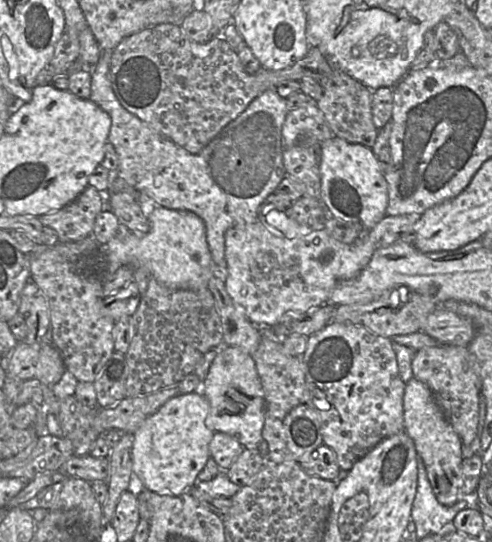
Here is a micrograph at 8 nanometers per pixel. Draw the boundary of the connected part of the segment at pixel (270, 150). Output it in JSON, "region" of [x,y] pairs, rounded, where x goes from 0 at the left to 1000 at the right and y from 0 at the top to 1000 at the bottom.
{"region":[[[209,92],[197,120],[185,133],[183,185],[193,188],[226,216],[220,249],[240,290],[240,323],[283,358],[317,373],[319,380],[358,389],[386,389],[409,402],[419,421],[419,441],[437,485],[435,511],[453,520],[461,511],[457,478],[457,430],[482,413],[514,411],[524,406],[530,376],[555,358],[583,325],[573,284],[573,234],[587,199],[581,183],[559,164],[545,164],[518,181],[504,197],[431,256],[402,284],[388,284],[352,260],[335,255],[303,229],[260,207],[240,186],[226,153],[224,113],[228,92]]]}

